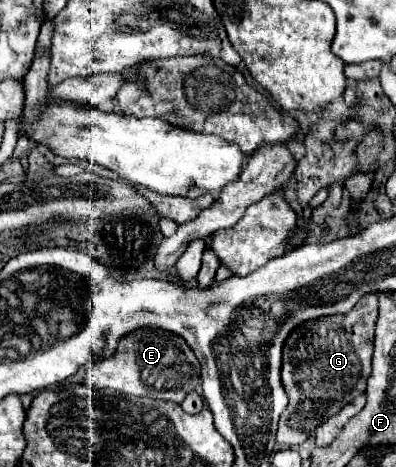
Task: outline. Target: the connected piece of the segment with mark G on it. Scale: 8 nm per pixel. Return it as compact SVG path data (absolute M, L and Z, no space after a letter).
M366 293L352 311L312 319L290 331L282 349L282 385L288 395L288 407L280 415L276 431L280 445L302 445L320 423L366 391L376 319L378 297L376 293Z

